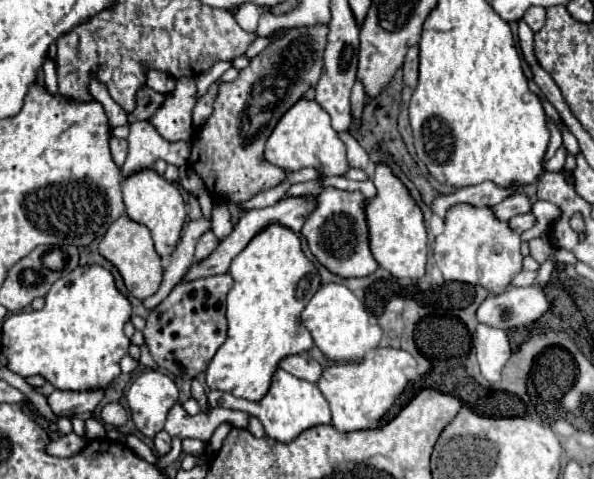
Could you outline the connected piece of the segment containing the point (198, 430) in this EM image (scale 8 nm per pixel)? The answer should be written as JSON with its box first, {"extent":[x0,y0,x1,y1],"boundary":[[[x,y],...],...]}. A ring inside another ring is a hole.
{"extent":[165,403,247,441],"boundary":[[[175,403],[169,409],[167,421],[165,421],[165,431],[171,437],[193,437],[193,439],[201,439],[201,441],[209,441],[213,431],[217,429],[219,423],[229,421],[233,427],[247,427],[247,413],[243,411],[233,411],[233,409],[213,409],[211,413],[199,413],[195,417],[187,415],[185,409],[181,407],[181,403]]]}

